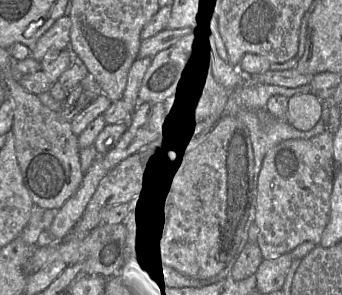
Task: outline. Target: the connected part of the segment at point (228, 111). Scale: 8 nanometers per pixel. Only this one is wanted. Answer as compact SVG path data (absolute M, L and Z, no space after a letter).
M264 85L259 87L244 87L240 90L230 92L229 100L225 108L225 115L233 115L238 109L238 105L249 108L265 109L267 101L275 95L283 95L287 98L298 93L314 92L310 85L289 88L280 85Z

